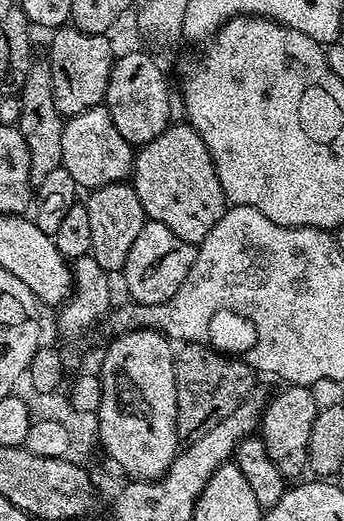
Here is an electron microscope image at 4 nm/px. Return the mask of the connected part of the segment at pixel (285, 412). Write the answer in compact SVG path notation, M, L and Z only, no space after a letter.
M304 385L282 387L278 394L265 402L260 422L260 436L272 463L282 472L283 477L301 478L307 472L310 463L310 440L312 439L312 423L316 423L316 415L320 402L313 397L311 390Z

